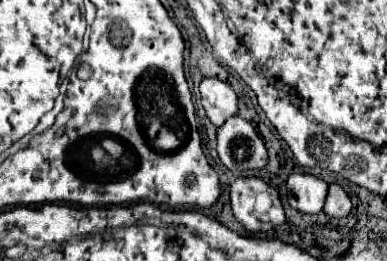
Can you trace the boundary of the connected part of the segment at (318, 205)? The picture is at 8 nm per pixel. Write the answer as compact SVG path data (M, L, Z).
M290 175L288 177L288 203L292 209L316 215L324 209L328 197L328 185L314 175Z

